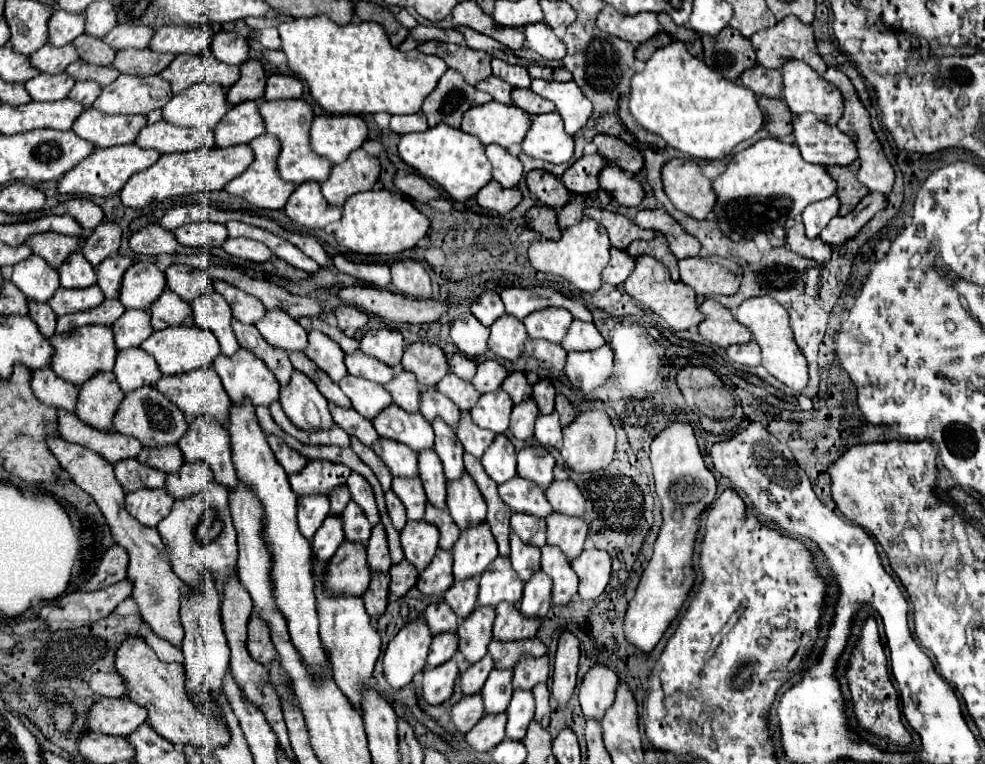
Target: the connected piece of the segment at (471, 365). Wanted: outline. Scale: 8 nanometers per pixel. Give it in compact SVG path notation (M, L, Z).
M454 355L448 361L448 365L450 365L450 373L458 375L464 381L470 381L474 377L474 373L476 373L476 361L472 361L472 359L464 357L464 355Z

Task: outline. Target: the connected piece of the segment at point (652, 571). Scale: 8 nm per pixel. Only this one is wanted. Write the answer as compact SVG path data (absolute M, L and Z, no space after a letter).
M672 423L662 433L658 433L650 445L650 461L664 521L654 543L654 555L642 573L636 595L630 601L624 617L626 641L644 653L650 653L656 647L692 589L692 551L698 521L702 511L710 507L716 495L716 479L708 471L700 455L694 431L688 423Z

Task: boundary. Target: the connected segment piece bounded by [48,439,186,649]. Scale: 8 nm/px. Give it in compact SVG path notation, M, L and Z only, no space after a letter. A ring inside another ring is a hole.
M48 439L48 441L50 441L50 451L56 455L62 469L70 473L70 477L74 479L74 483L78 487L82 487L86 493L90 493L94 497L96 505L100 507L100 511L106 517L106 523L114 537L114 543L122 545L128 551L128 559L130 559L128 561L128 581L134 583L132 597L140 607L142 619L152 627L152 631L160 639L168 641L172 647L180 649L182 639L184 639L184 629L180 623L180 601L184 597L186 585L172 571L170 553L168 553L170 549L162 541L158 529L144 527L128 515L128 511L124 507L124 491L122 491L120 483L116 481L114 467L110 463L106 463L100 455L92 453L90 449L84 449L82 445L74 445L64 439Z

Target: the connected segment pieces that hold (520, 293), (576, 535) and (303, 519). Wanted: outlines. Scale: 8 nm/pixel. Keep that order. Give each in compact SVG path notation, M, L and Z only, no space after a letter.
M510 287L510 289L504 289L500 293L500 297L506 305L506 313L514 315L518 321L524 321L530 313L546 309L546 307L564 307L572 313L574 319L592 321L590 311L582 303L570 301L554 289L540 289L540 287L518 289L518 287Z
M552 513L548 517L546 527L546 543L552 547L558 547L568 561L576 559L582 553L582 545L588 533L588 525L584 519L574 517L562 517L560 513Z
M298 497L298 527L310 541L330 513L328 497Z

